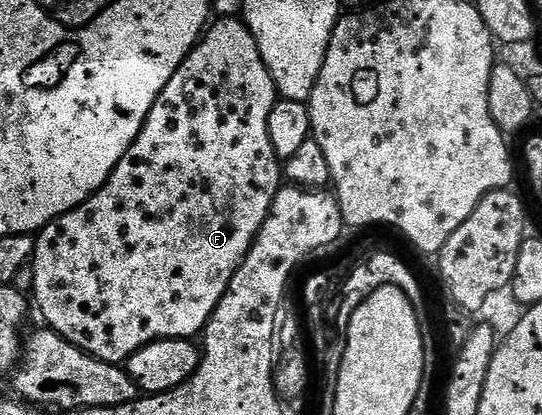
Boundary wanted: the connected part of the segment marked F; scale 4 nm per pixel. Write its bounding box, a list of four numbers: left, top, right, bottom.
[31,16,283,364]

